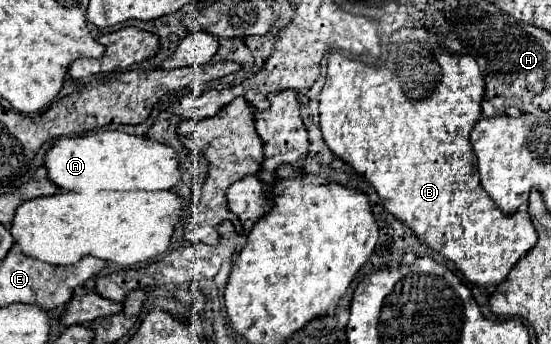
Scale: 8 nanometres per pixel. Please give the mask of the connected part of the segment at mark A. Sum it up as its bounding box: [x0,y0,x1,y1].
[45,129,181,191]

